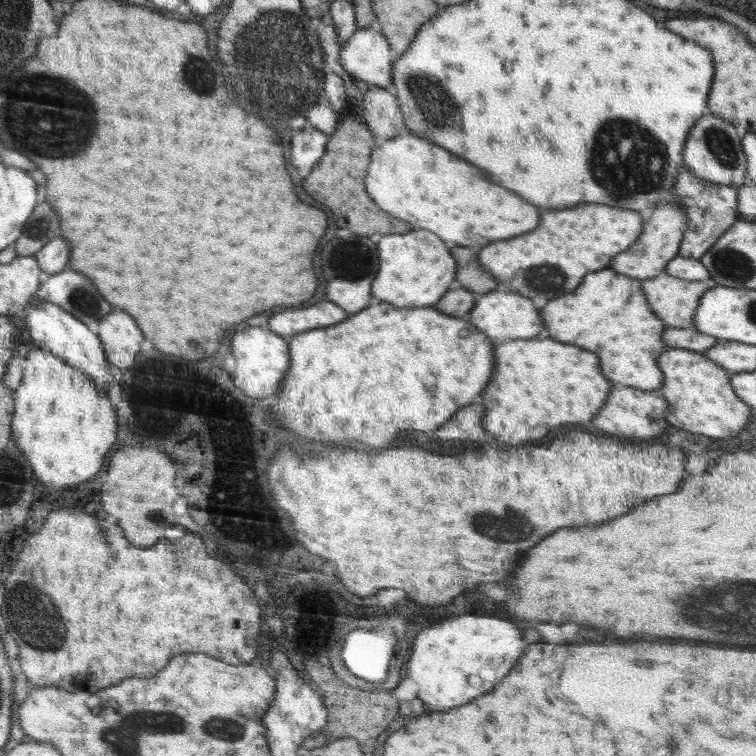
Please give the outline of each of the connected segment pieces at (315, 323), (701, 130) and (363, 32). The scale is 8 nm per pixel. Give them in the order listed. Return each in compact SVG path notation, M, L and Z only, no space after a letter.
M328 300L308 308L286 310L270 318L270 330L290 341L294 336L312 329L333 326L343 322L350 314L344 308Z
M704 116L692 126L684 144L682 158L686 168L698 178L737 188L747 183L747 158L741 138L734 125L718 116Z
M372 26L357 31L344 43L340 50L340 64L356 80L361 80L370 86L389 88L392 85L392 64L398 60L399 54L390 49L386 35Z

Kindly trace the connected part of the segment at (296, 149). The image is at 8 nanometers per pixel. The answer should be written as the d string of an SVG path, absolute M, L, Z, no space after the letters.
M312 126L296 132L290 146L292 164L296 168L312 168L324 156L329 140L330 136Z

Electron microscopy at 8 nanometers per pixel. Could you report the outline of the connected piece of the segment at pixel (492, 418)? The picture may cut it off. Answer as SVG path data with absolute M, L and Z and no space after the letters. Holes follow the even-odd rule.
M542 335L532 339L495 342L496 368L492 382L481 392L484 400L484 429L506 444L520 446L548 434L552 426L568 422L589 423L606 404L614 389L600 370L594 351ZM510 434L510 436L508 436Z

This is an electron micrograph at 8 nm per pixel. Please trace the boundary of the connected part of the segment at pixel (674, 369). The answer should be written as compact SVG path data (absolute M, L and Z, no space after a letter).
M684 348L667 349L656 358L656 363L664 373L664 383L658 391L670 403L664 414L668 424L694 434L726 439L744 430L750 422L754 409L736 397L736 391L730 385L732 373L701 352Z

